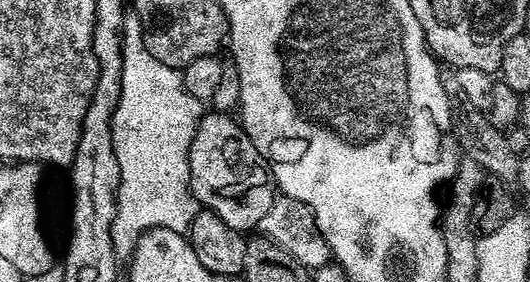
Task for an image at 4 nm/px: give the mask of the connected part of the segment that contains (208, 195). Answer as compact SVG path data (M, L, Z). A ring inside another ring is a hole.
M207 112L201 123L198 125L198 133L192 139L190 148L190 187L194 191L194 197L198 200L199 206L213 211L228 223L228 227L239 231L247 231L253 227L261 226L264 215L272 207L276 196L274 177L270 174L270 166L256 151L252 139L242 130L241 124L222 113Z

